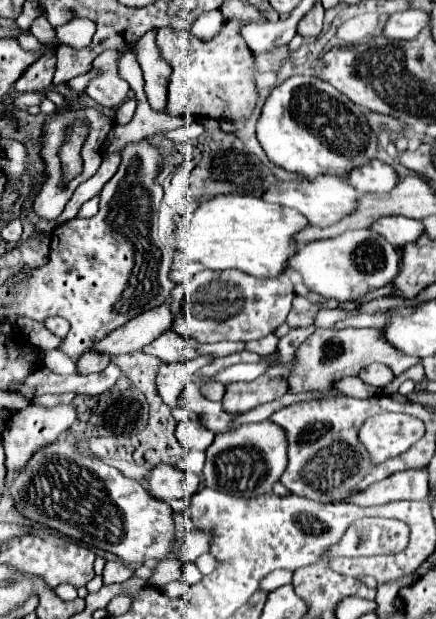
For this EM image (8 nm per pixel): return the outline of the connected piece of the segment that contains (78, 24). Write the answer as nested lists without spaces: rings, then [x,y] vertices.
[[[74,17],[66,25],[58,27],[58,39],[62,41],[62,45],[70,45],[74,49],[88,47],[92,43],[94,33],[96,33],[96,23],[80,17]]]

